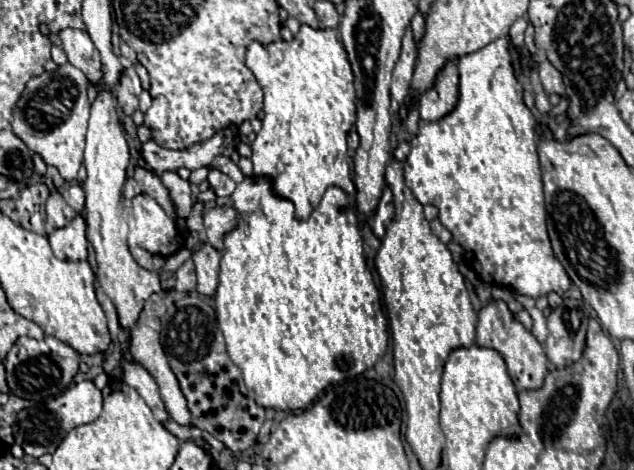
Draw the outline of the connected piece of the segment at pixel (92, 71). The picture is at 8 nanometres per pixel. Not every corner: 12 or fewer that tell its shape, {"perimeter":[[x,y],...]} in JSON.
{"perimeter":[[66,28],[60,40],[70,64],[102,90],[100,52],[82,30]]}

